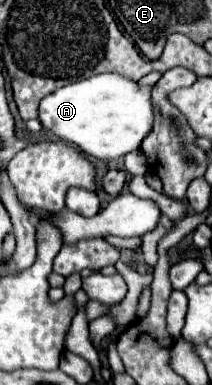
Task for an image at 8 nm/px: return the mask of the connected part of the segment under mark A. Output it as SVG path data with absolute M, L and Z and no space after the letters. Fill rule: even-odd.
M98 74L72 82L42 98L40 122L60 140L76 144L84 154L110 162L138 150L140 142L152 132L152 86L140 86L122 74Z

